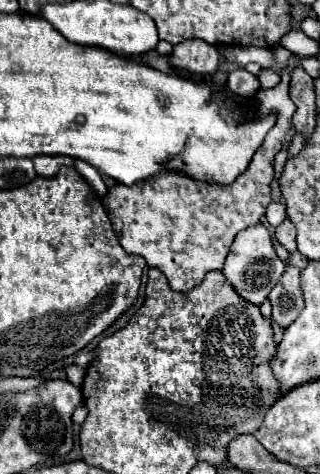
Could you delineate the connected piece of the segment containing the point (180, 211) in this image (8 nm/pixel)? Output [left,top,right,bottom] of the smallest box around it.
[105,55,297,291]

